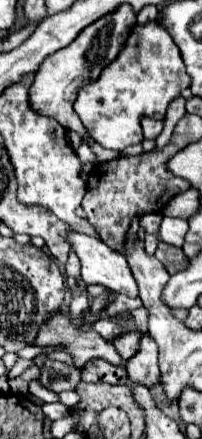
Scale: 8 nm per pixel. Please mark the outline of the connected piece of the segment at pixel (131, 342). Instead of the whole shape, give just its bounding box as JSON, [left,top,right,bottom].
[112,332,140,360]

